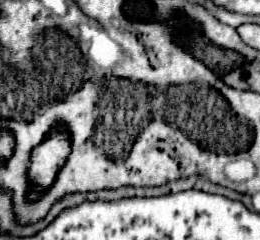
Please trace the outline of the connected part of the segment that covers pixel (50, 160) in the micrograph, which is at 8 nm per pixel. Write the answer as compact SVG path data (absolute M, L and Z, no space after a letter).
M53 130L43 144L33 150L29 160L29 178L35 184L35 192L31 198L37 198L41 190L53 184L53 176L57 176L57 168L61 168L61 160L69 154L69 138L65 130Z

